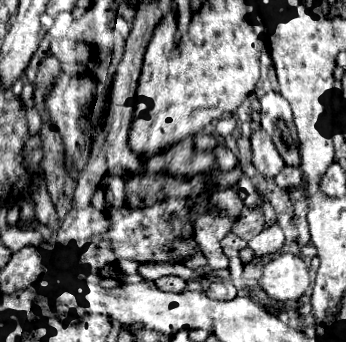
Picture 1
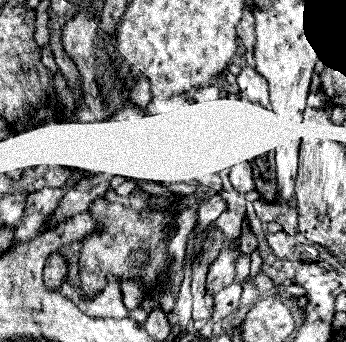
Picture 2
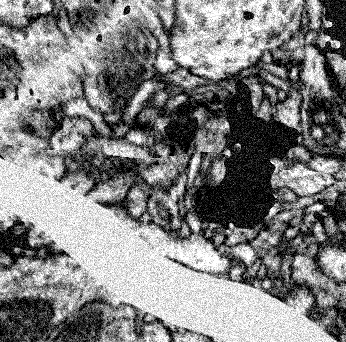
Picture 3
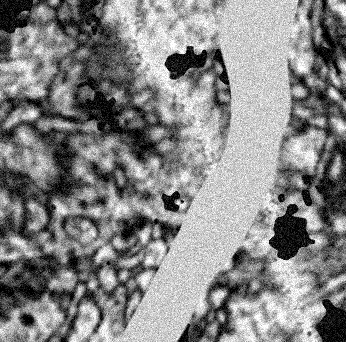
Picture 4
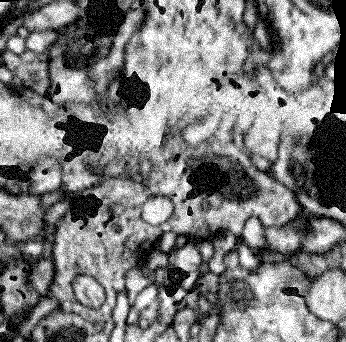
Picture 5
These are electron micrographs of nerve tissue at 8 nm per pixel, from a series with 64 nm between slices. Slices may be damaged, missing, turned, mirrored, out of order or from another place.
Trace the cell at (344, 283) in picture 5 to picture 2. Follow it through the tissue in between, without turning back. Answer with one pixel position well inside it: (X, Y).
(267, 325)

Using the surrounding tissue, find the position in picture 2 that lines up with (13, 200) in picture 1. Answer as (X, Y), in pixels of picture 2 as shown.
(35, 121)

